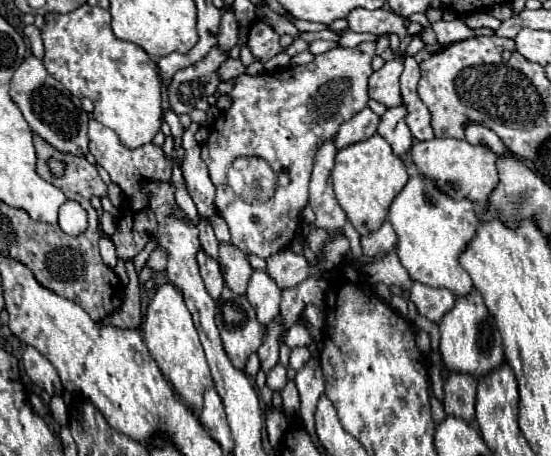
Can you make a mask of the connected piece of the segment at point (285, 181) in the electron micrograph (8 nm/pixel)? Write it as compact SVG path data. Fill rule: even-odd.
M365 41L351 49L337 47L327 53L315 55L315 59L311 63L299 65L297 69L285 67L285 69L277 69L271 73L255 75L255 77L241 75L235 79L235 87L229 93L233 103L227 111L223 111L215 119L207 141L203 141L203 145L201 145L203 147L201 157L205 159L211 181L217 187L215 207L217 207L219 215L225 219L225 223L229 225L233 245L237 245L243 253L259 253L259 257L267 259L269 255L273 255L281 249L287 249L289 243L293 241L293 237L301 225L301 211L309 199L309 177L313 171L313 157L325 141L331 141L337 135L337 129L347 119L351 119L355 113L359 113L361 109L367 107L367 101L369 101L367 81L369 81L369 75L373 73L373 69L371 69L373 57L375 57L375 41ZM239 155L263 157L271 165L271 169L277 173L279 187L277 187L277 193L269 201L259 203L259 205L243 203L233 193L233 189L227 185L225 173Z

